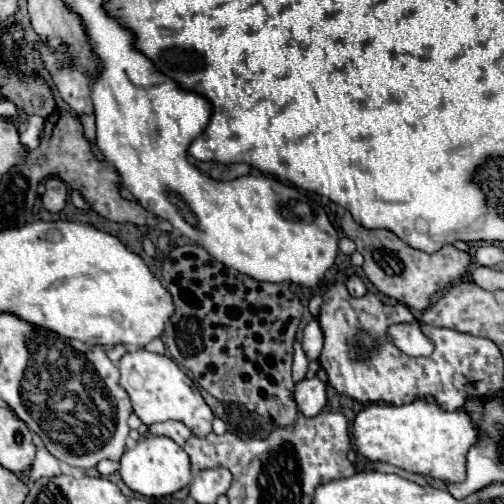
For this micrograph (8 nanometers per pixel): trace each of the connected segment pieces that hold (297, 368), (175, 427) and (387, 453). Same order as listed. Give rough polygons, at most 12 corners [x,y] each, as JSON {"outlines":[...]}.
{"outlines":[[[300,340],[294,342],[292,376],[294,382],[302,380],[308,358]],[[178,420],[152,424],[150,434],[168,436],[180,446],[192,436]],[[432,398],[364,406],[356,450],[442,484],[466,478],[478,432]]]}

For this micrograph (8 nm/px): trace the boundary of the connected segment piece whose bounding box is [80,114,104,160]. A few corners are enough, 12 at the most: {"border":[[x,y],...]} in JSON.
{"border":[[94,114],[82,116],[84,136],[90,142],[94,156],[104,160],[96,146]]}

